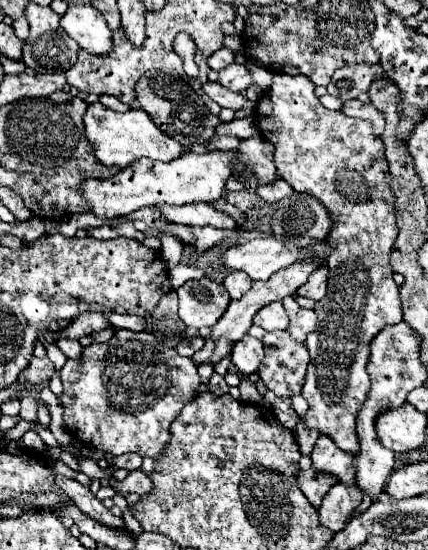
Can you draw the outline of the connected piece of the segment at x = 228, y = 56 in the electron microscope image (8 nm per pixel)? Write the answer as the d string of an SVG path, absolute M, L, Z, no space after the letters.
M227 47L219 49L217 53L213 53L213 55L209 57L209 67L215 69L215 71L221 71L221 69L225 69L225 67L231 65L231 63L235 63L235 51L231 51L231 49L227 49Z

